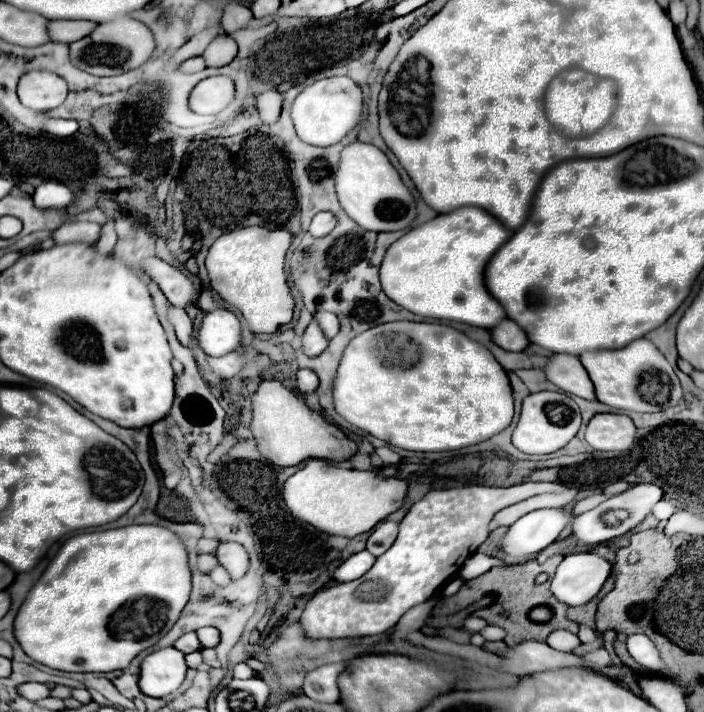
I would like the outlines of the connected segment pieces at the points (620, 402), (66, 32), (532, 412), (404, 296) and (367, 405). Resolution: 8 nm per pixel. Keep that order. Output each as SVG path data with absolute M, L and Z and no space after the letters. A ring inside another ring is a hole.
M637 339L613 351L587 351L581 353L579 359L595 385L597 399L605 405L637 413L655 413L675 407L681 401L681 385L673 367L649 339Z
M49 21L49 35L57 43L73 43L93 31L93 21Z
M539 391L531 393L523 399L523 409L519 423L513 431L513 445L531 455L539 453L553 453L561 447L565 447L579 431L581 427L581 413L577 403L567 393L555 393L555 391Z
M461 207L437 215L429 223L405 233L387 249L379 271L383 291L411 313L493 329L501 319L507 319L507 315L501 303L485 291L483 271L493 251L509 237L511 231L479 207Z
M397 321L371 327L369 331L357 335L347 345L343 359L339 363L333 399L337 413L351 425L371 433L377 439L391 443L393 447L409 451L453 451L477 445L501 433L505 427L509 427L513 419L513 395L505 369L497 363L497 359L487 347L469 339L461 331L455 331L441 323ZM391 333L403 333L417 345L417 363L413 363L407 369L401 369L395 365L387 365L379 357L375 345Z

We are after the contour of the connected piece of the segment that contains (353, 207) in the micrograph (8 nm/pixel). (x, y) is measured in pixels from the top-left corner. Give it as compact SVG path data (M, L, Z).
M361 141L347 145L341 153L341 165L337 171L337 197L351 219L355 219L363 229L375 233L407 229L417 215L417 203L387 155L375 145Z

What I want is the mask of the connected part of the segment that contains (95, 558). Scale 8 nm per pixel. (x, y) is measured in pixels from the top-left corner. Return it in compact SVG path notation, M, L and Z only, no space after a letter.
M127 525L127 527L119 527L119 529L109 529L109 531L93 531L93 533L81 533L81 535L73 535L69 537L59 553L53 557L53 561L49 563L49 567L45 569L45 573L41 575L41 579L33 585L33 589L29 591L25 603L21 605L17 617L15 617L15 637L21 643L23 651L51 667L51 669L59 669L59 671L79 671L79 673L87 673L87 671L97 671L97 673L105 673L105 671L117 671L117 669L125 669L141 651L153 647L179 619L183 607L187 605L191 595L191 569L189 569L189 559L187 559L187 551L183 541L169 529L161 527L161 525Z

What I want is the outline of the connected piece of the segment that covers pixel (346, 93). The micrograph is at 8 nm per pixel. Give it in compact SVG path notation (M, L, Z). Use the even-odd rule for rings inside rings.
M349 77L321 79L299 93L291 107L291 117L301 141L317 147L329 147L339 143L349 131L361 123L363 93L359 85Z

